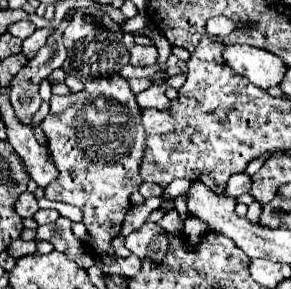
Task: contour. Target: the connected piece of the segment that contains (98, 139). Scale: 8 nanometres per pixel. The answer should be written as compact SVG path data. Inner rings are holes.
M121 75L89 81L79 93L65 97L53 95L49 117L45 117L41 129L47 135L49 155L59 169L59 181L53 181L45 189L45 197L75 205L83 211L83 223L89 231L85 243L91 253L113 253L111 239L121 231L131 207L131 193L139 191L143 183L139 163L145 149L145 129L135 93Z

